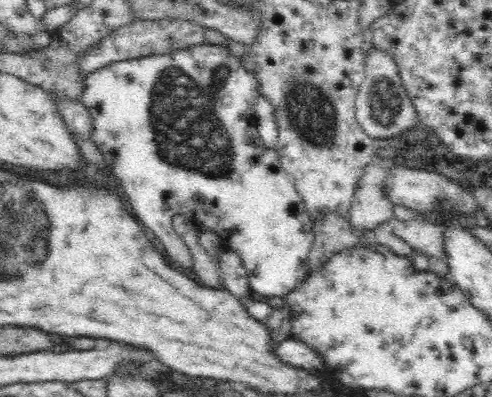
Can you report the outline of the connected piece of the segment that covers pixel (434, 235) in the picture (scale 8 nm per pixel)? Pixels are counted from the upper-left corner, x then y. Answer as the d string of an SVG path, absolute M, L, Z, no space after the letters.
M428 219L391 220L395 233L411 247L427 256L442 257L442 243L439 242L439 228L436 222Z

